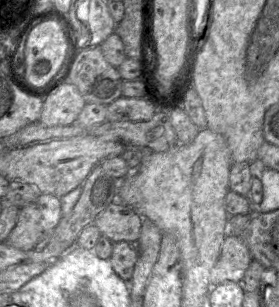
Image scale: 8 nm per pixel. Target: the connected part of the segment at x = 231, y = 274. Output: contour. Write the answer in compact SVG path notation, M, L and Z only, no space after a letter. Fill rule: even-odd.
M240 236L225 237L220 255L210 272L211 286L226 281L241 283L252 261L250 251Z

